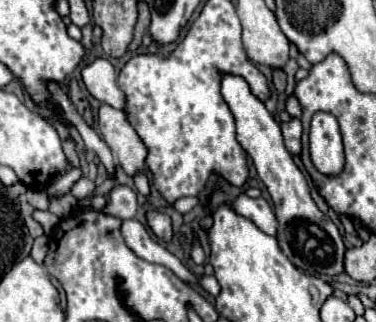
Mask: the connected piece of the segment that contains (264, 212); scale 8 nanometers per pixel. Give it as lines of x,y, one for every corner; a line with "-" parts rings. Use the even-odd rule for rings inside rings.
241,194
233,204
231,208
249,218
259,230
263,230
265,234
269,236
275,236
277,232
277,220
275,220
275,212
273,208
267,204
265,198
249,198
247,194

